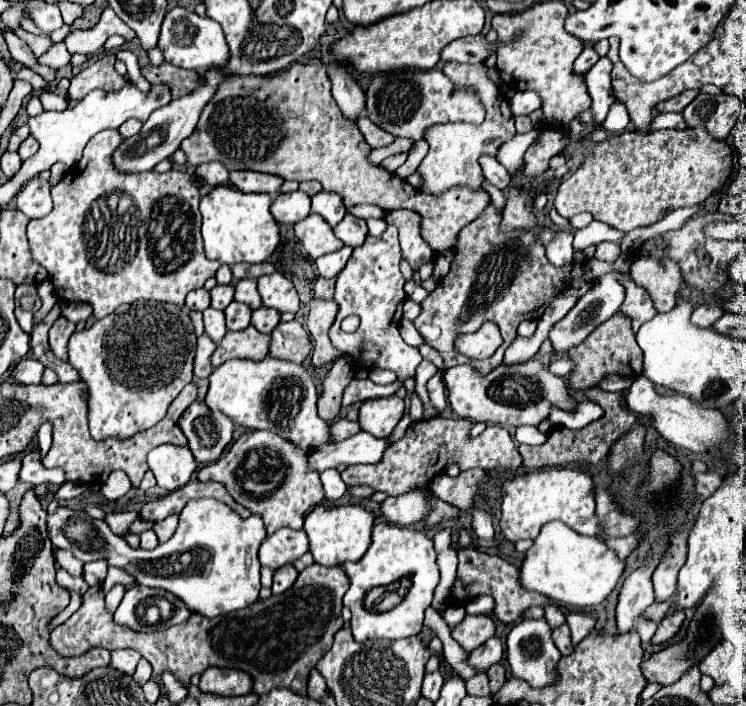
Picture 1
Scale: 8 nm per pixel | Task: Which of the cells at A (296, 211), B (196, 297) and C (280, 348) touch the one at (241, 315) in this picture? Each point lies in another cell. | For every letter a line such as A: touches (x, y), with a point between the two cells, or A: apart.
A: apart
B: apart
C: apart

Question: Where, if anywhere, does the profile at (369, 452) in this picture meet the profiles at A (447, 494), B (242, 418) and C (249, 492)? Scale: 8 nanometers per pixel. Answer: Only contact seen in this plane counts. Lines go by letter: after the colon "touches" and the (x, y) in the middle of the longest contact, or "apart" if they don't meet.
A: apart
B: touches (320, 445)
C: touches (308, 464)

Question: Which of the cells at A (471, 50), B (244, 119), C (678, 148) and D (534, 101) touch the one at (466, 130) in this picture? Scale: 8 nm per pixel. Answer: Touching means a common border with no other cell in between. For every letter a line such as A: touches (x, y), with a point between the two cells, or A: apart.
A: touches (462, 62)
B: touches (449, 189)
C: apart
D: touches (510, 106)

